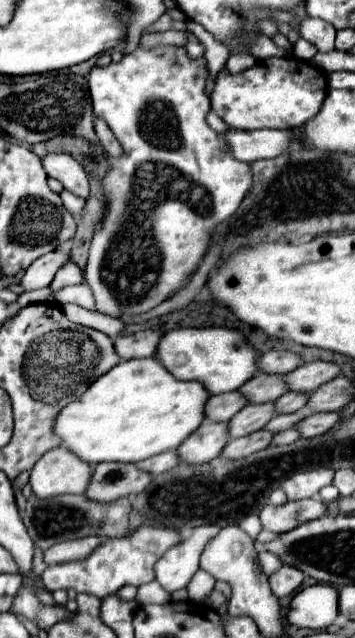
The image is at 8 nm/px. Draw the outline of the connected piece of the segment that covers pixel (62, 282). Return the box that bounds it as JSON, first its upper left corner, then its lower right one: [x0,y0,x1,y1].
[46,262,82,303]

